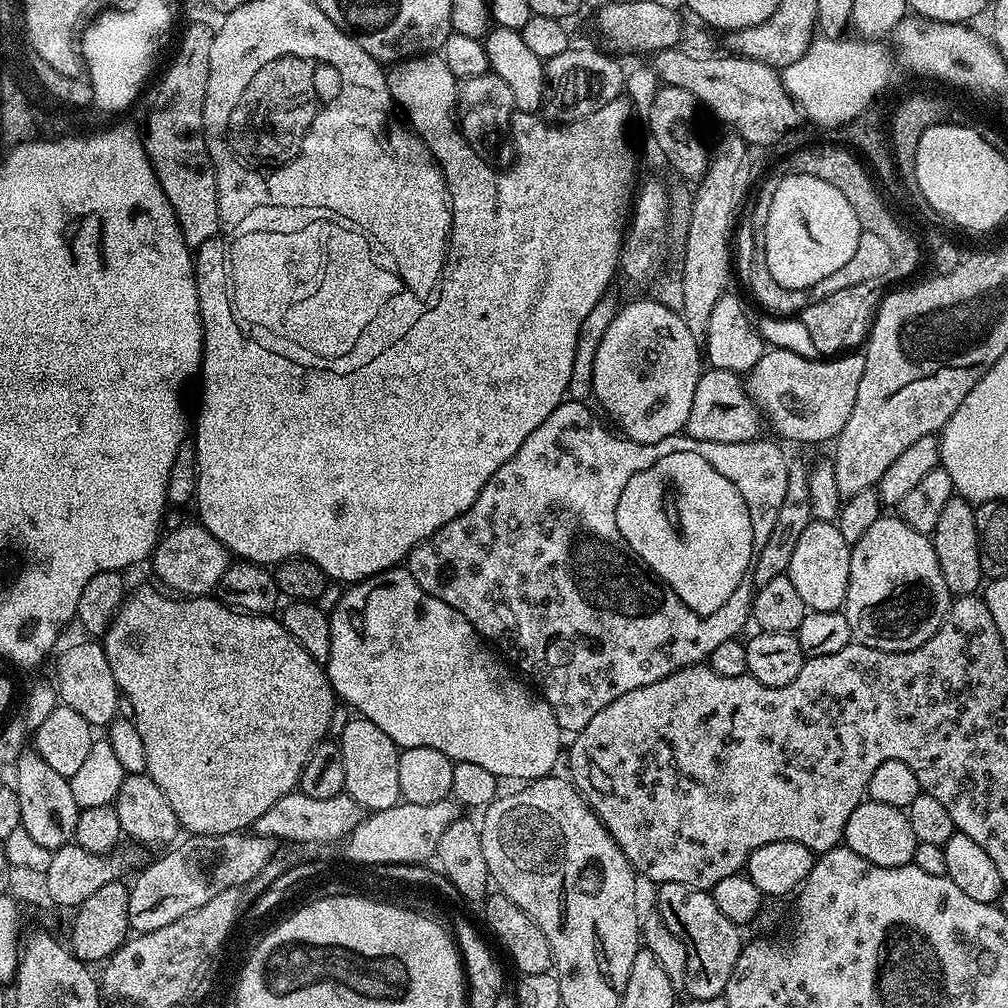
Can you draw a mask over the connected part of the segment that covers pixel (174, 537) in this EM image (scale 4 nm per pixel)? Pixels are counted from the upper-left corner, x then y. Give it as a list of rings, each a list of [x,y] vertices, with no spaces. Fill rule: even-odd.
[[[199,522],[184,524],[167,536],[168,533],[157,543],[150,557],[150,565],[152,564],[157,578],[161,580],[159,583],[165,589],[183,597],[209,595],[219,585],[222,574],[228,569],[230,563],[228,549]]]

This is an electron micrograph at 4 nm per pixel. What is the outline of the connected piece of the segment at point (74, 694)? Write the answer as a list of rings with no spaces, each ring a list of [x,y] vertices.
[[[84,638],[81,644],[70,645],[61,654],[56,664],[54,691],[63,707],[82,714],[82,718],[93,726],[106,726],[115,720],[118,715],[116,707],[122,704],[120,690],[114,682],[114,670],[110,670],[110,662],[106,662],[103,643],[88,638]]]

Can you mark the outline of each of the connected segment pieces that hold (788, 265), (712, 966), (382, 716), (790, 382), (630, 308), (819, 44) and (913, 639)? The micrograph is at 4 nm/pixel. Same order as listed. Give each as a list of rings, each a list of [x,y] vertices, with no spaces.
[[[784,176],[777,179],[763,236],[766,266],[774,282],[778,282],[778,286],[783,288],[798,290],[813,287],[822,278],[829,277],[834,271],[841,269],[845,260],[852,255],[852,249],[856,246],[856,230],[856,217],[852,215],[852,209],[834,188],[807,177]]]
[[[678,882],[661,884],[655,891],[655,911],[666,922],[668,932],[682,938],[686,946],[688,957],[682,988],[689,992],[687,995],[693,1000],[723,996],[726,982],[730,982],[730,974],[734,970],[734,962],[738,962],[742,947],[741,929],[732,924],[730,918],[718,910],[718,906],[714,906],[714,898],[707,891]]]
[[[397,566],[374,574],[369,580],[362,580],[344,588],[338,606],[330,614],[330,654],[326,661],[326,671],[328,681],[332,684],[333,693],[343,703],[345,700],[356,711],[353,713],[374,722],[374,726],[378,726],[378,730],[382,730],[382,734],[390,737],[401,749],[426,746],[446,754],[453,762],[457,760],[478,762],[478,766],[490,770],[490,774],[494,774],[498,778],[513,776],[514,779],[520,780],[516,782],[539,780],[540,777],[549,775],[555,769],[552,767],[555,766],[559,756],[561,759],[560,736],[562,737],[562,729],[558,726],[552,708],[547,702],[542,698],[537,698],[533,689],[523,679],[520,679],[521,681],[512,680],[511,674],[508,673],[509,665],[503,659],[501,659],[502,661],[496,660],[497,653],[491,647],[488,647],[489,649],[484,647],[488,646],[464,615],[450,607],[442,598],[434,598],[426,590],[422,590],[422,586],[418,586],[416,579],[408,573],[407,567]]]
[[[773,347],[747,373],[746,387],[753,404],[760,409],[763,419],[772,423],[772,428],[788,440],[805,440],[808,444],[820,444],[823,440],[835,441],[846,418],[854,410],[854,398],[858,398],[858,382],[862,382],[864,357],[860,354],[840,354],[835,358],[808,360],[785,349]]]
[[[659,299],[636,300],[613,315],[610,326],[598,342],[592,375],[592,396],[614,419],[620,423],[619,431],[627,439],[639,444],[653,444],[685,431],[690,402],[694,402],[694,390],[702,371],[702,348],[686,330],[686,322],[680,312],[670,311]]]
[[[816,38],[813,39],[812,45],[807,48],[807,50],[799,56],[799,58],[794,61],[792,64],[788,64],[782,70],[782,79],[784,81],[784,88],[790,95],[792,95],[792,99],[796,101],[797,104],[800,105],[801,113],[809,121],[813,119],[823,120],[825,123],[839,123],[840,120],[847,120],[849,116],[856,115],[856,112],[862,106],[861,96],[865,96],[866,94],[871,94],[871,92],[875,92],[878,88],[880,88],[884,84],[888,84],[890,78],[888,78],[888,54],[890,58],[890,52],[883,48],[883,43],[880,42],[865,42],[863,39],[860,38],[851,38],[852,40],[848,40],[849,38],[841,38],[837,40],[829,40],[825,38]]]
[[[884,514],[881,515],[878,522],[874,522],[874,526],[870,526],[870,530],[866,530],[866,534],[862,534],[860,541],[851,545],[850,551],[852,554],[850,558],[850,578],[848,579],[848,593],[844,599],[842,611],[846,622],[850,622],[853,641],[857,644],[865,644],[871,648],[886,650],[887,652],[909,652],[918,646],[922,646],[922,642],[926,642],[940,629],[940,623],[944,620],[944,615],[950,607],[950,593],[946,586],[946,578],[942,578],[942,570],[938,566],[938,558],[931,539],[925,533],[906,526],[906,522],[901,520],[899,515],[892,514],[892,516],[888,516],[888,514]]]

